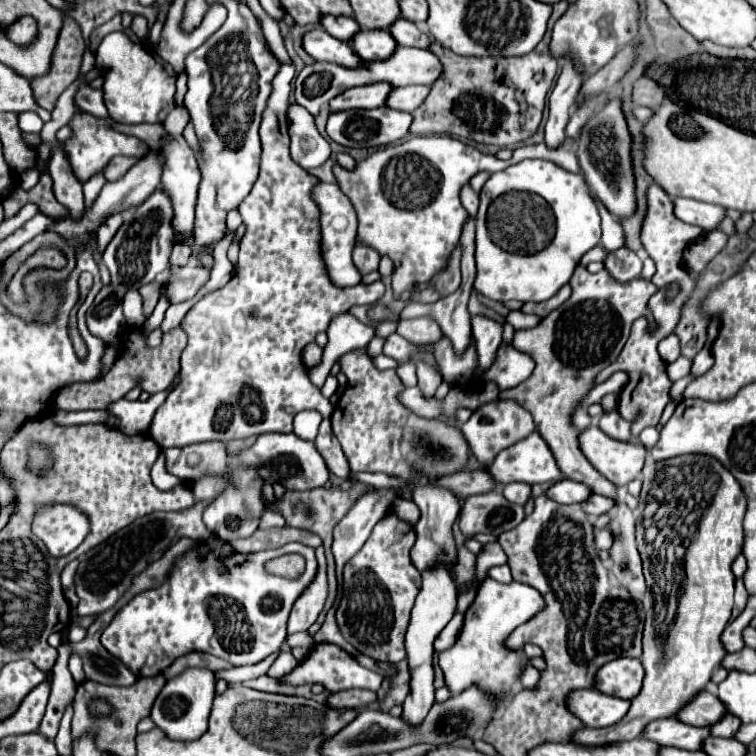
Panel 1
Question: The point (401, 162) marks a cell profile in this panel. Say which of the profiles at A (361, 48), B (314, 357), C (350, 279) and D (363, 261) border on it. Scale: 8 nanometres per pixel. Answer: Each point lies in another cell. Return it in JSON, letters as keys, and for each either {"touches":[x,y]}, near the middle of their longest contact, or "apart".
{"A":"apart","B":"apart","C":{"touches":[353,208]},"D":{"touches":[370,247]}}

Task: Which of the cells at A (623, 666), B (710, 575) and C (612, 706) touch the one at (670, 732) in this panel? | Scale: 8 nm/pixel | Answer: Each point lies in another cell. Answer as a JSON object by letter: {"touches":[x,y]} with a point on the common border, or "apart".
{"A":"apart","B":{"touches":[654,719]},"C":"apart"}

